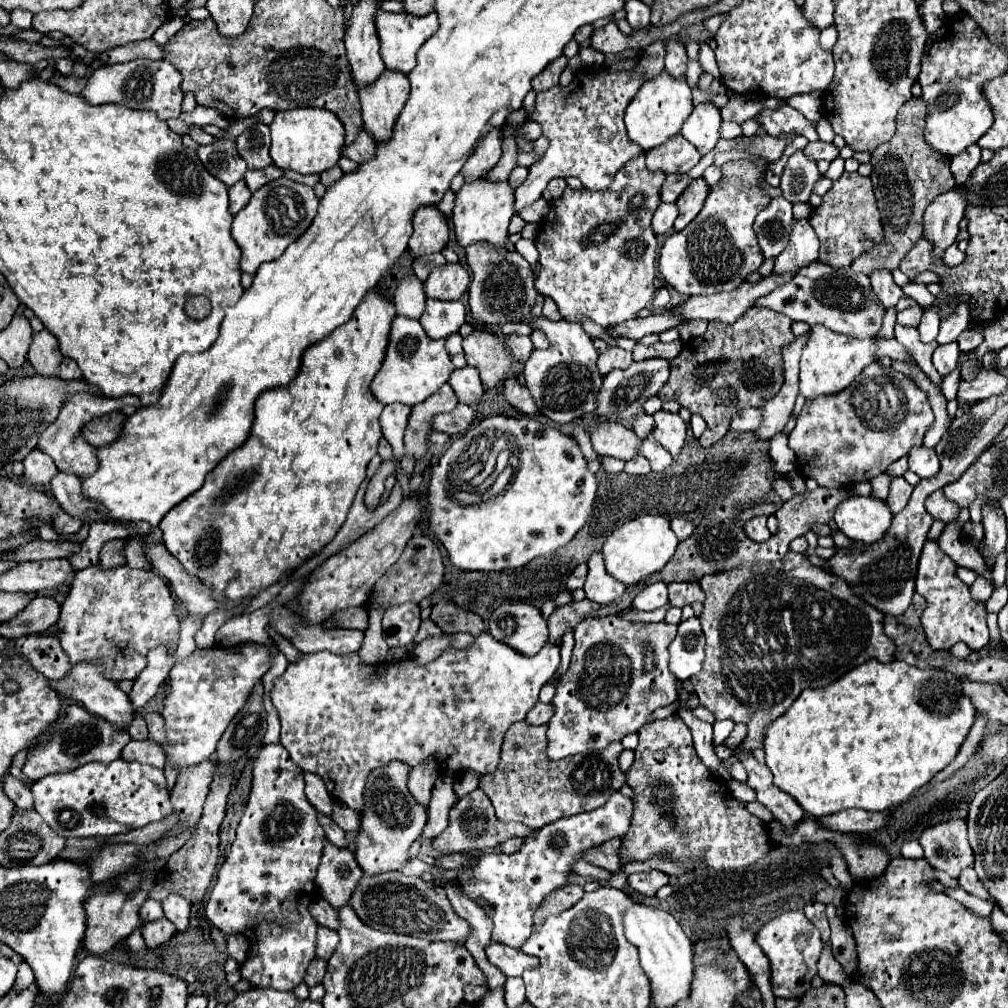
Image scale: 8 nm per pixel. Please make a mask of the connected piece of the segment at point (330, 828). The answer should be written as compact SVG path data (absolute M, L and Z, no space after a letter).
M319 815L319 823L323 825L325 835L327 835L327 839L329 839L333 845L337 845L337 847L341 847L341 849L349 845L347 839L345 839L345 831L343 831L331 817L327 817L327 815Z

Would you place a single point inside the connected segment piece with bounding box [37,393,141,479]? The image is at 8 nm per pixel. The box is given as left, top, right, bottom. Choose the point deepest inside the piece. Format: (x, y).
(62, 441)

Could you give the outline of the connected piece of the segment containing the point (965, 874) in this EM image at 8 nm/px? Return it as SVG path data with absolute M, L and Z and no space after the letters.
M967 867L967 869L963 869L963 871L961 871L959 883L961 883L961 887L963 887L969 895L975 895L975 897L985 899L985 901L989 899L987 889L985 889L985 887L983 887L983 883L979 881L979 877L975 875L975 869L973 869L973 867Z

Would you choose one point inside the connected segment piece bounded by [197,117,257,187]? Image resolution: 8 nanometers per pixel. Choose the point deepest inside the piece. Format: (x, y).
(220, 158)

